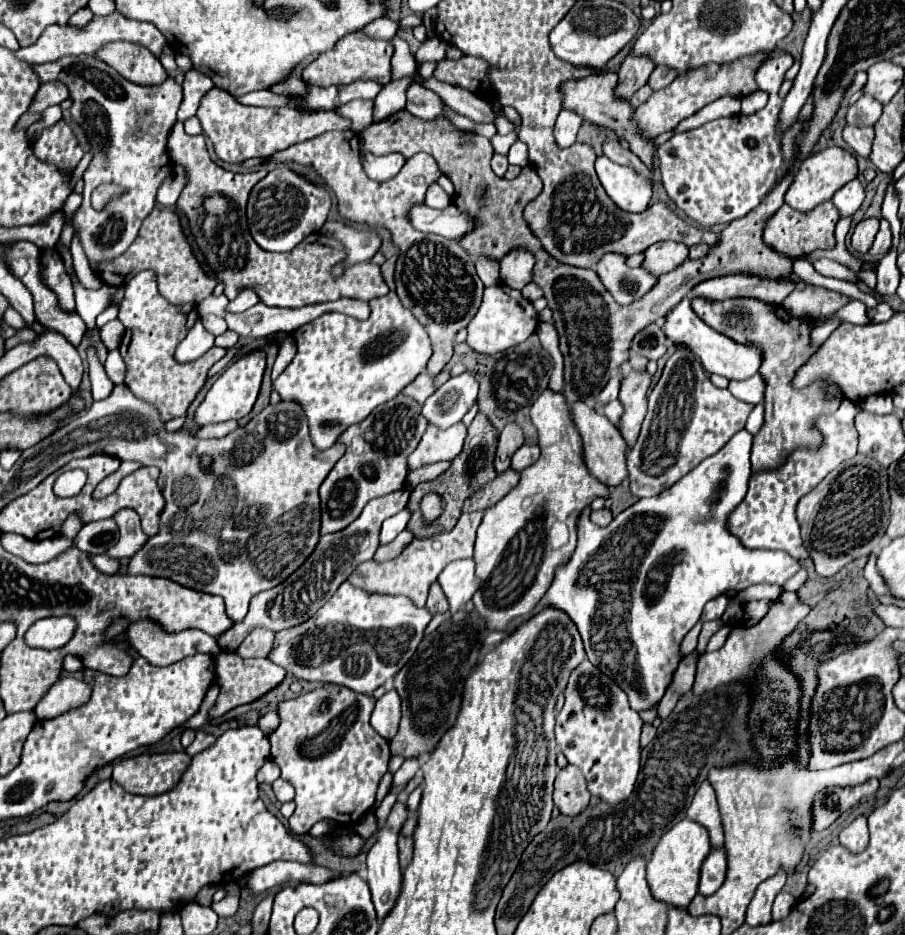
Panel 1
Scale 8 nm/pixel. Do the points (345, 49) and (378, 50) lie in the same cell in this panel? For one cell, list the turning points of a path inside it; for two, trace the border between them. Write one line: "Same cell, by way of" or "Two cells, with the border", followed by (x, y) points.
Same cell, by way of (370, 44)

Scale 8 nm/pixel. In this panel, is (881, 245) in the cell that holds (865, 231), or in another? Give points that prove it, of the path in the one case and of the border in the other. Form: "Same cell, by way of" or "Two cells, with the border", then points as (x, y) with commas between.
Two cells, with the border (869, 252), (869, 249), (872, 247), (873, 241), (875, 240), (876, 234), (878, 233), (880, 227), (880, 220)

